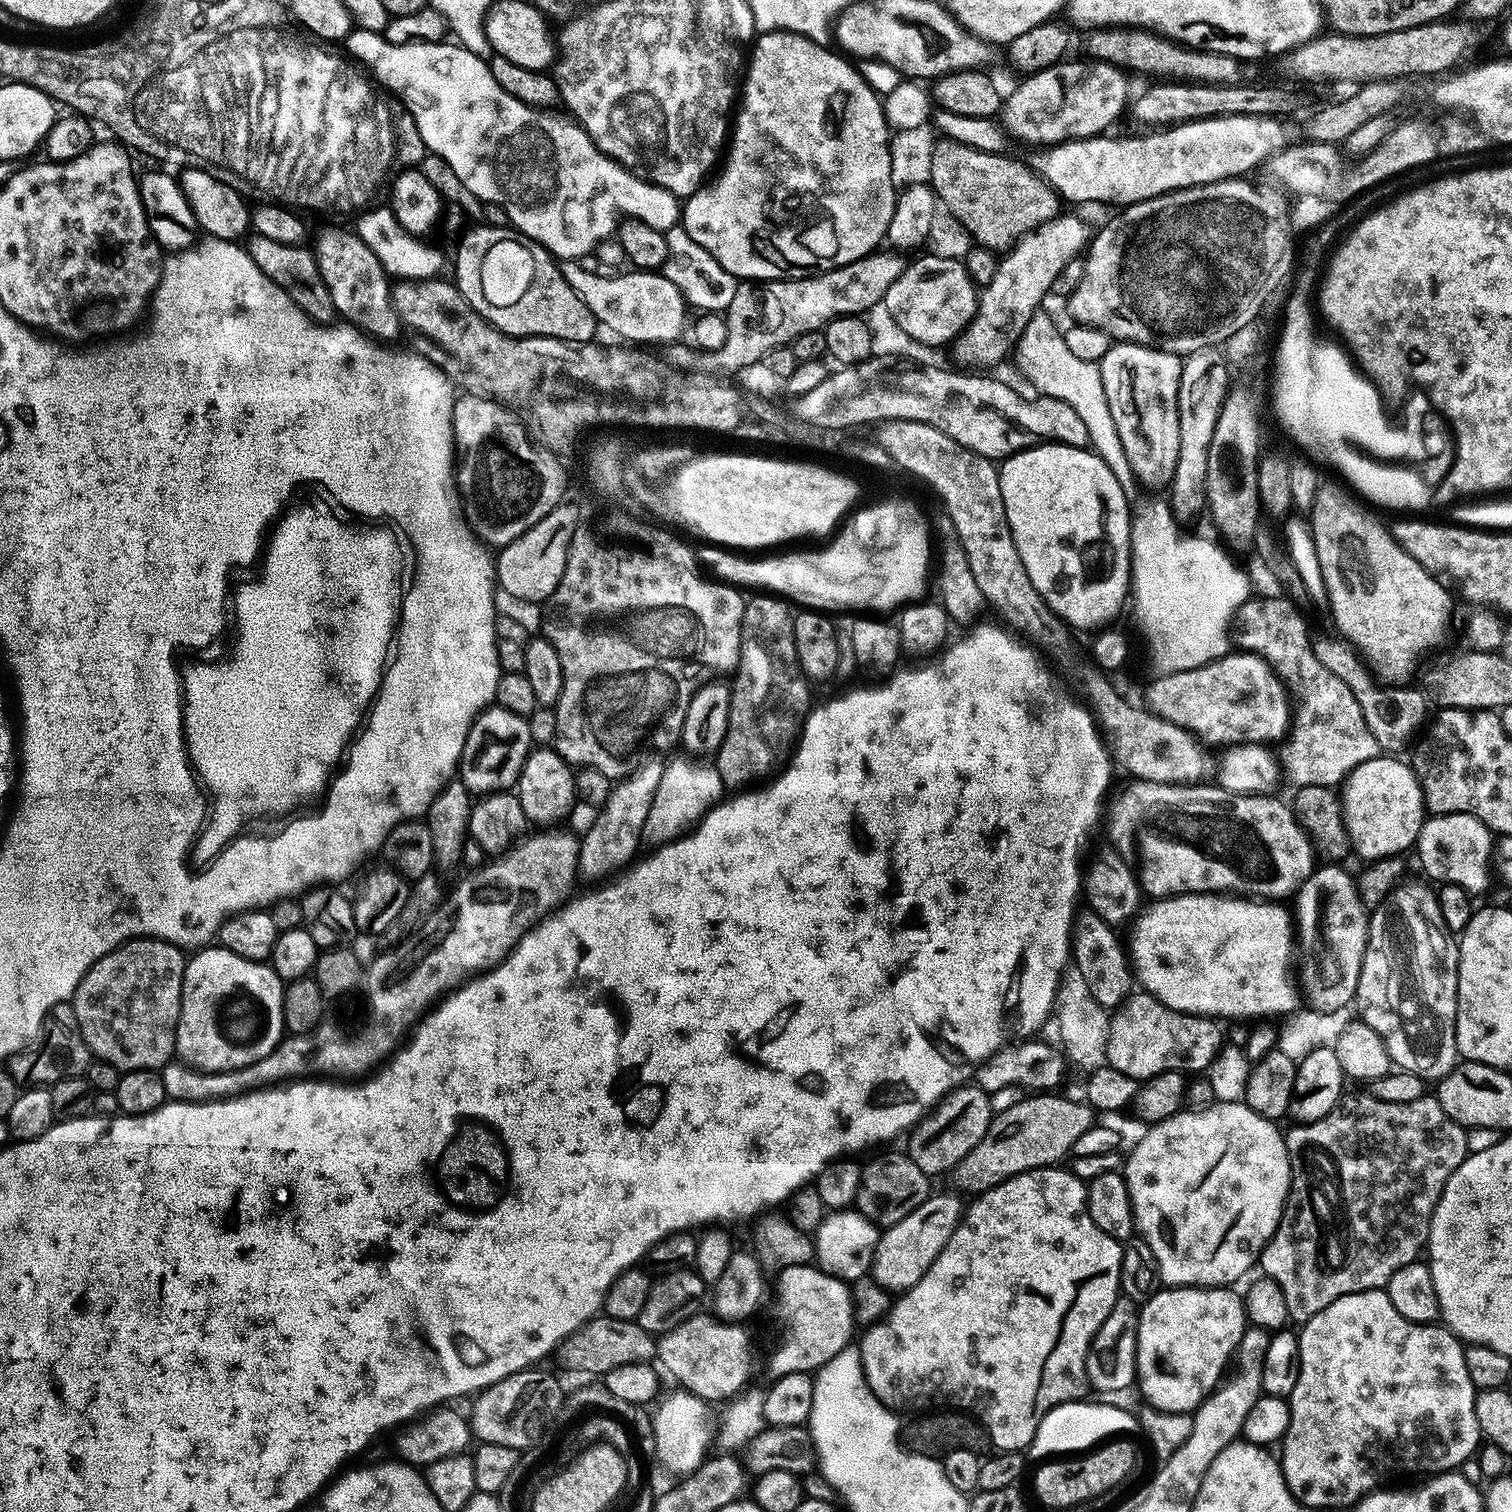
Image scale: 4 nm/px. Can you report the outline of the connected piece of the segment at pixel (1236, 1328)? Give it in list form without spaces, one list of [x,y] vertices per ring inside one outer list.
[[[1168,1286],[1139,1309],[1138,1338],[1136,1339],[1136,1380],[1147,1403],[1160,1412],[1195,1413],[1200,1403],[1211,1396],[1221,1383],[1220,1375],[1240,1347],[1246,1327],[1244,1301],[1228,1286],[1198,1288],[1195,1286]]]

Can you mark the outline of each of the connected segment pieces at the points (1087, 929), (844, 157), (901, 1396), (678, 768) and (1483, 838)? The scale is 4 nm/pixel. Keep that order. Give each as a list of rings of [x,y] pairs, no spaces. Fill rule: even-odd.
[[[1089,908],[1079,909],[1073,917],[1072,960],[1080,968],[1091,994],[1099,1004],[1110,1010],[1119,1007],[1131,993],[1134,974],[1127,951],[1114,934],[1115,929]]]
[[[760,32],[755,37],[754,47],[746,64],[746,75],[742,80],[742,103],[734,116],[730,147],[723,161],[724,169],[722,164],[719,169],[720,177],[713,184],[705,183],[683,201],[682,227],[694,242],[708,250],[722,267],[741,281],[798,280],[819,276],[822,272],[832,272],[835,268],[853,264],[863,256],[877,251],[887,234],[891,216],[895,212],[898,191],[891,182],[890,129],[884,117],[884,106],[881,97],[864,81],[859,71],[855,67],[851,68],[847,64],[849,61],[839,51],[831,52],[830,49],[831,47],[815,44],[799,32]]]
[[[1064,1166],[1032,1168],[1028,1172],[1010,1177],[988,1192],[979,1193],[973,1200],[976,1201],[969,1208],[967,1205],[954,1234],[946,1242],[938,1258],[934,1258],[930,1270],[926,1270],[920,1281],[897,1299],[900,1300],[897,1304],[895,1301],[889,1307],[888,1315],[884,1319],[865,1331],[868,1333],[858,1341],[860,1361],[870,1390],[886,1407],[893,1410],[901,1410],[900,1408],[928,1410],[933,1406],[943,1406],[948,1410],[975,1414],[984,1425],[984,1429],[988,1431],[988,1439],[993,1449],[1001,1452],[1024,1452],[1048,1411],[1054,1410],[1060,1404],[1083,1401],[1089,1395],[1086,1358],[1092,1339],[1098,1334],[1102,1322],[1106,1322],[1110,1310],[1114,1310],[1116,1301],[1121,1299],[1120,1271],[1124,1249],[1121,1241],[1115,1240],[1110,1234],[1094,1226],[1094,1218],[1090,1218],[1088,1213],[1088,1190],[1085,1181],[1079,1180]]]
[[[688,760],[667,761],[664,767],[658,790],[654,790],[654,798],[650,802],[650,814],[646,814],[642,833],[646,846],[648,844],[651,848],[659,848],[679,840],[693,825],[704,819],[710,808],[721,803],[725,795],[724,783],[715,767],[692,768],[693,761]]]
[[[1470,814],[1429,815],[1420,828],[1414,852],[1420,855],[1420,864],[1439,882],[1462,886],[1469,894],[1480,892],[1490,880],[1493,833],[1482,821]]]

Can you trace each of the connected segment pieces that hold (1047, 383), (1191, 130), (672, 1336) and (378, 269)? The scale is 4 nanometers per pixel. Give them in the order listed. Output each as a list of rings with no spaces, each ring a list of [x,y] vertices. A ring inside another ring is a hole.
[[[1037,309],[1030,322],[1023,328],[1023,334],[1020,335],[1012,352],[1012,362],[1015,362],[1019,372],[1036,388],[1035,391],[1039,395],[1066,401],[1068,405],[1074,406],[1074,410],[1078,411],[1078,416],[1086,425],[1089,445],[1093,451],[1103,458],[1124,490],[1131,491],[1131,487],[1135,487],[1136,479],[1107,404],[1100,367],[1097,363],[1092,364],[1074,358],[1067,349],[1060,330],[1052,324],[1045,310]]]
[[[1217,116],[1182,122],[1154,136],[1132,136],[1126,140],[1119,140],[1113,134],[1086,136],[1083,140],[1066,140],[1041,151],[1044,153],[1037,158],[1034,168],[1067,203],[1069,200],[1072,204],[1092,204],[1097,200],[1100,204],[1127,206],[1167,192],[1241,177],[1262,160],[1269,161],[1276,153],[1284,151],[1289,140],[1278,124],[1281,123],[1264,116]]]
[[[689,1315],[677,1328],[663,1333],[656,1345],[656,1356],[664,1363],[663,1371],[668,1371],[683,1391],[692,1392],[705,1402],[728,1402],[746,1388],[748,1336],[740,1329],[743,1327],[739,1323],[725,1322],[712,1316]]]
[[[324,228],[316,236],[316,248],[314,247],[316,265],[324,279],[324,285],[330,290],[330,298],[334,302],[337,313],[345,321],[351,322],[361,332],[368,333],[373,338],[388,338],[384,336],[396,336],[402,329],[400,315],[392,309],[392,294],[390,291],[390,280],[384,268],[374,258],[370,246],[362,242],[355,231],[344,228]]]

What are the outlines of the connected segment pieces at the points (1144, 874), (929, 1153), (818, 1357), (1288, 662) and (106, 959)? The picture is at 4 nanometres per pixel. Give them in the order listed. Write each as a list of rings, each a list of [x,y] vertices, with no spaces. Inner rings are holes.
[[[1133,779],[1130,783],[1111,800],[1106,808],[1106,820],[1108,816],[1108,836],[1112,844],[1117,848],[1119,855],[1125,861],[1134,865],[1136,879],[1145,893],[1149,892],[1152,898],[1167,898],[1169,896],[1182,896],[1185,894],[1235,894],[1240,898],[1263,898],[1268,902],[1276,902],[1280,896],[1291,897],[1296,889],[1304,883],[1304,879],[1314,871],[1314,853],[1308,836],[1300,828],[1296,816],[1292,813],[1291,807],[1280,800],[1275,800],[1275,795],[1244,795],[1240,792],[1228,792],[1226,789],[1217,786],[1215,783],[1197,782],[1194,784],[1163,784],[1150,780]]]
[[[968,1082],[965,1088],[953,1087],[944,1099],[911,1129],[907,1137],[909,1140],[906,1154],[912,1159],[914,1166],[918,1166],[918,1170],[922,1170],[928,1177],[936,1178],[944,1171],[945,1175],[957,1160],[962,1159],[970,1150],[974,1150],[978,1142],[982,1142],[993,1115],[989,1093],[977,1088],[975,1083]]]
[[[808,1264],[790,1265],[782,1268],[776,1280],[776,1297],[772,1300],[772,1324],[776,1327],[776,1337],[768,1352],[768,1368],[773,1377],[795,1372],[815,1373],[823,1364],[830,1362],[834,1354],[849,1347],[854,1329],[854,1305],[849,1285],[836,1276],[821,1272],[819,1267]]]
[[[1277,595],[1245,601],[1235,614],[1230,636],[1239,651],[1261,656],[1286,685],[1288,696],[1300,703],[1294,708],[1290,735],[1279,745],[1278,761],[1283,779],[1288,779],[1296,788],[1332,788],[1344,781],[1359,764],[1373,760],[1382,751],[1350,687],[1315,657],[1313,641],[1308,640],[1308,628],[1300,617],[1303,616],[1301,609],[1292,600]]]
[[[155,938],[127,940],[121,948],[116,948],[110,954],[98,958],[98,962],[94,962],[94,966],[90,966],[90,970],[82,978],[82,982],[78,982],[76,992],[72,995],[70,1001],[72,1013],[76,1019],[75,1031],[80,1033],[80,1039],[83,1040],[84,1046],[88,1049],[89,1053],[91,1053],[95,1059],[101,1060],[103,1064],[114,1066],[122,1074],[125,1072],[137,1072],[138,1070],[163,1069],[164,1065],[176,1056],[176,1027],[178,1026],[178,1018],[180,1017],[185,963],[186,956],[181,949],[177,948],[174,944],[166,943],[165,940],[157,940]]]

